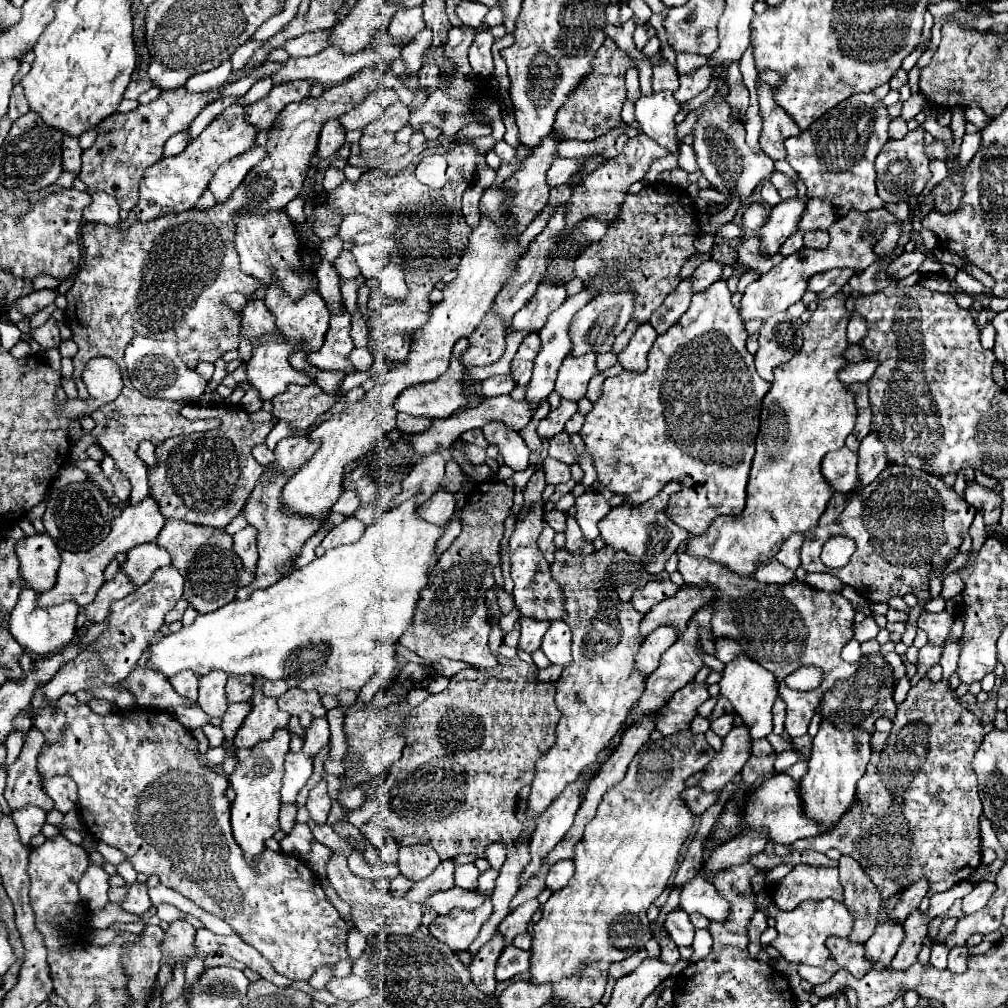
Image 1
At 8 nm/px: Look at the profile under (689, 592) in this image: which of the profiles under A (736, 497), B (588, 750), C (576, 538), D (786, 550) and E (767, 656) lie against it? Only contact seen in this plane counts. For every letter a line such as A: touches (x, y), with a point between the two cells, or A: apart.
A: apart
B: touches (639, 626)
C: apart
D: apart
E: touches (704, 585)

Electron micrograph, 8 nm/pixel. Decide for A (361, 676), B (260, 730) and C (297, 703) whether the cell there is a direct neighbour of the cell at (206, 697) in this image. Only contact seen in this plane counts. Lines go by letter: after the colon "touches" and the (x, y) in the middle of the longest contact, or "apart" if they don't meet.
A: touches (215, 669)
B: apart
C: apart

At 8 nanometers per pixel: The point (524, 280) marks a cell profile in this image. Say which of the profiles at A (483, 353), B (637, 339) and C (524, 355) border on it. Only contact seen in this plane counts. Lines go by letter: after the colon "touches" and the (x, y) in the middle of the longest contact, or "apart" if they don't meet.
A: touches (501, 316)
B: apart
C: apart

